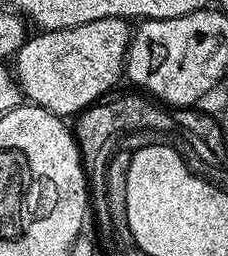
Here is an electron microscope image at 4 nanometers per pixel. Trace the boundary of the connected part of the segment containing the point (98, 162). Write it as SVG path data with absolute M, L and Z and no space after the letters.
M131 92L135 94L123 94L112 102L108 100L92 104L82 111L74 119L73 133L75 145L79 148L79 159L83 161L83 173L87 176L87 185L93 182L107 182L107 165L111 162L111 155L116 149L118 140L122 134L131 134L134 130L151 130L159 135L164 128L179 126L188 132L200 134L208 133L209 126L205 119L198 114L195 108L168 109L166 105L152 100L146 93Z

